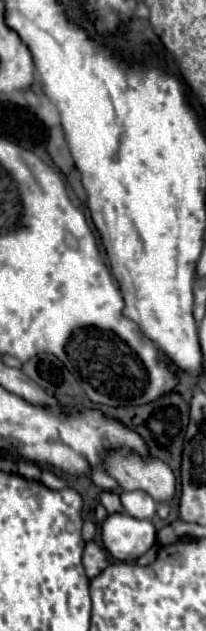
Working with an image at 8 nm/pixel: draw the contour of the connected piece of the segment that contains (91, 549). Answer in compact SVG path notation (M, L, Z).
M91 540L87 542L85 552L83 552L83 566L85 566L85 574L89 578L95 578L109 566L109 556L97 542Z

